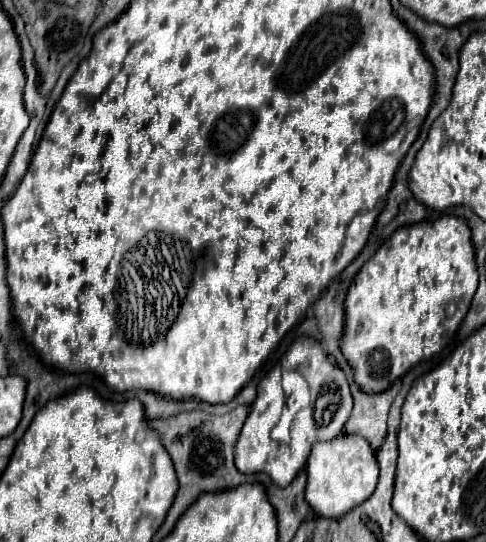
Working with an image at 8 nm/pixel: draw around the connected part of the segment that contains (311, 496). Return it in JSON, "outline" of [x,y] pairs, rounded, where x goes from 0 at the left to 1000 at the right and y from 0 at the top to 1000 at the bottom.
{"outline":[[[704,801],[679,815],[650,815],[630,852],[630,926],[650,952],[700,956],[737,926],[749,926],[774,900],[778,856],[761,819],[745,804]]]}

